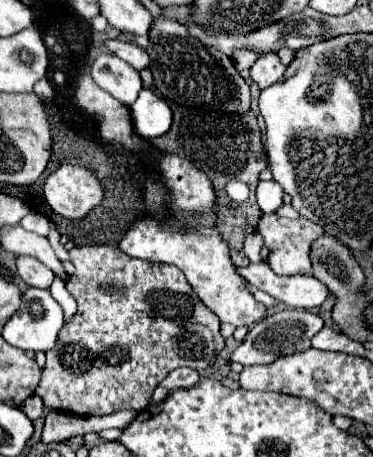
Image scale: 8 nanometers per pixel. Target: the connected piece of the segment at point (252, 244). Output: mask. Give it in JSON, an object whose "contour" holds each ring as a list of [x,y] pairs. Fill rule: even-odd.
{"contour":[[[253,232],[245,238],[245,248],[247,248],[247,258],[251,262],[259,262],[261,256],[259,256],[259,250],[263,248],[263,238],[259,232]]]}

